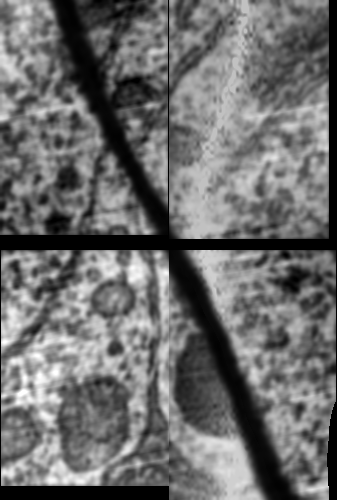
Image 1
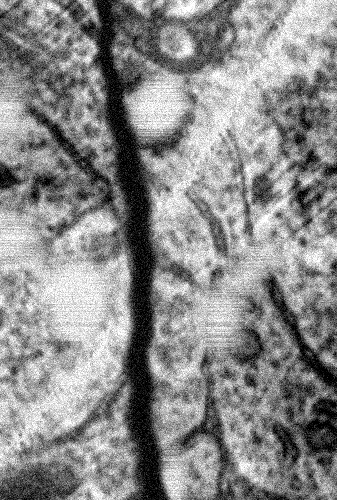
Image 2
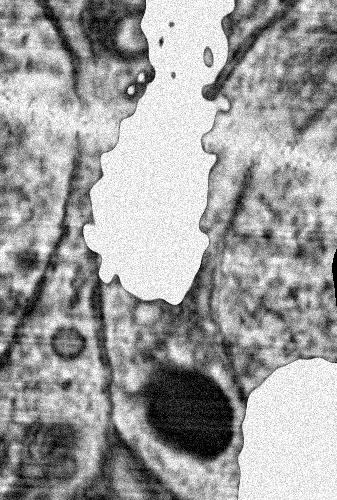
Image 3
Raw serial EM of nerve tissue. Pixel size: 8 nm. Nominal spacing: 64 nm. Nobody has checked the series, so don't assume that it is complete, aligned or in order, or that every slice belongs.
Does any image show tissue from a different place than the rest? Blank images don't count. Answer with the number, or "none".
none

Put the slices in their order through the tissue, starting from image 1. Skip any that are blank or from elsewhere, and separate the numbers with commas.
1, 3, 2

